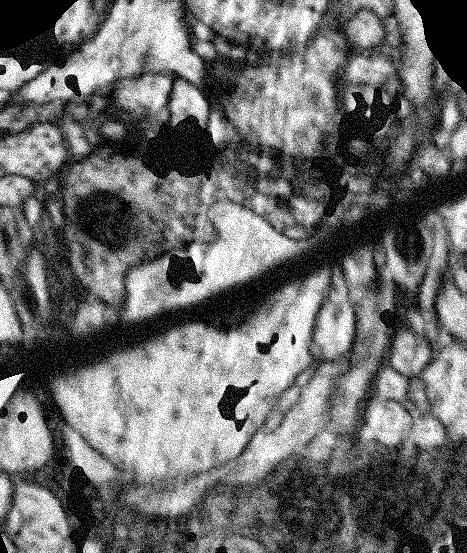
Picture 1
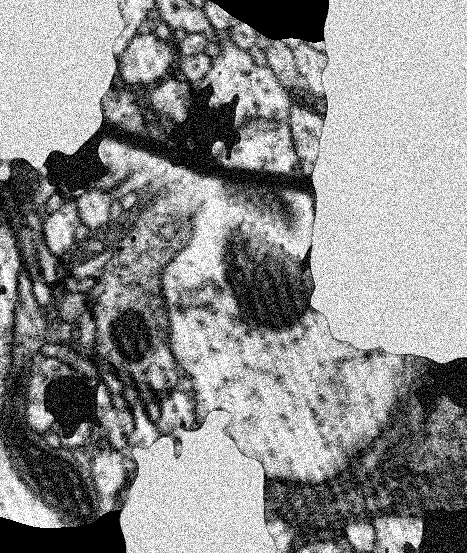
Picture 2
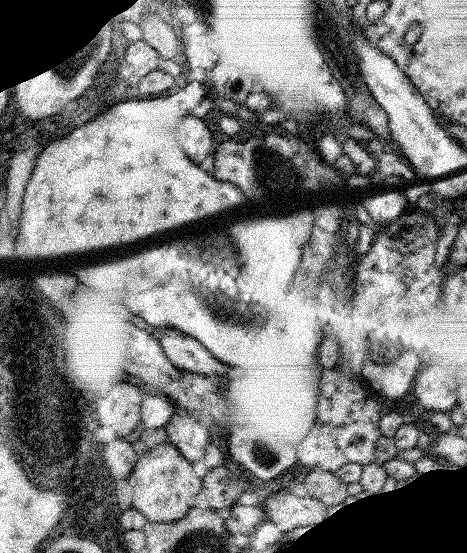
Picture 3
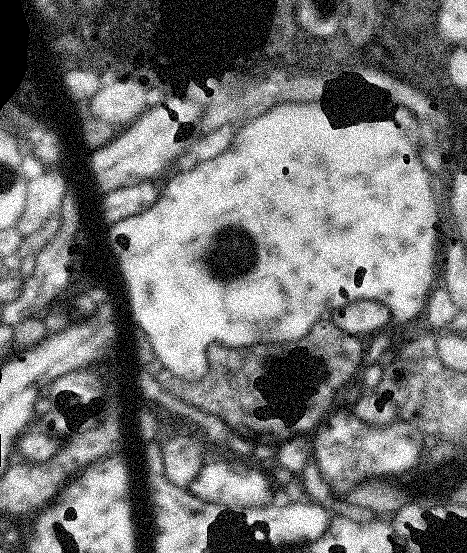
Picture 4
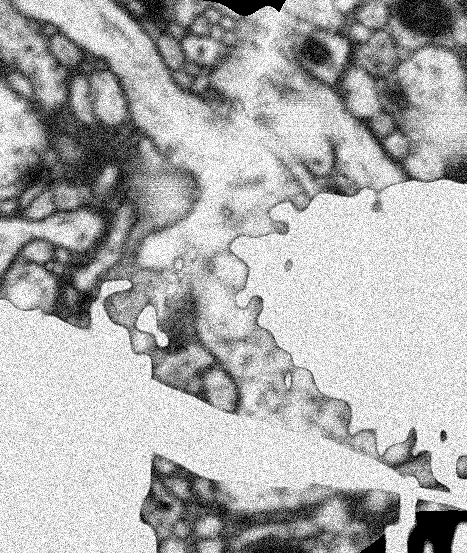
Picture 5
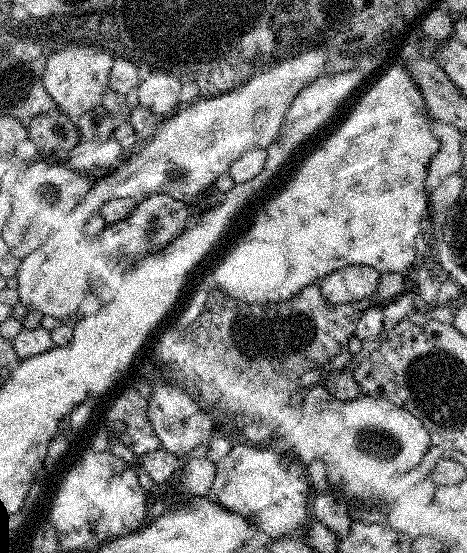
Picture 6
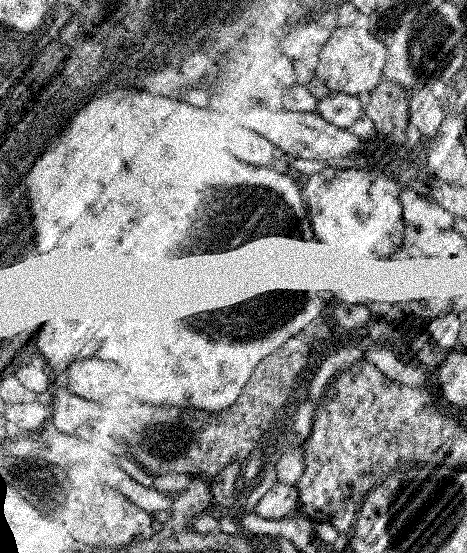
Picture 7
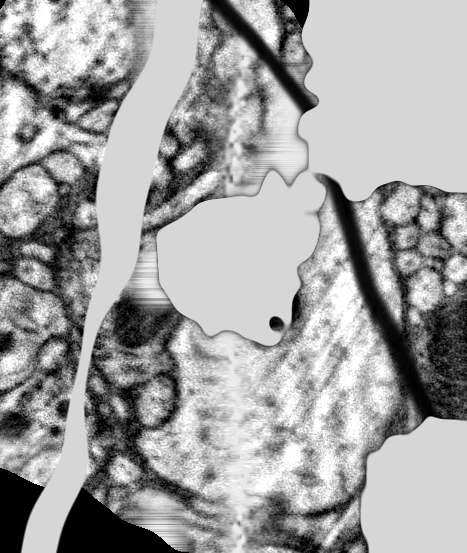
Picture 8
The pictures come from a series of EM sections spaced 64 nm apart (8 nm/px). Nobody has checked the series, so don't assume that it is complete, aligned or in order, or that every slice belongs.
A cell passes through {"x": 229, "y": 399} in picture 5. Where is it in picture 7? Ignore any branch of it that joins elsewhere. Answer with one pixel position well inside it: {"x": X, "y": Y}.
{"x": 90, "y": 379}

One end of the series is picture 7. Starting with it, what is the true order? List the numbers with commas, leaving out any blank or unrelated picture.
7, 2, 3, 1, 4, 8, 5, 6

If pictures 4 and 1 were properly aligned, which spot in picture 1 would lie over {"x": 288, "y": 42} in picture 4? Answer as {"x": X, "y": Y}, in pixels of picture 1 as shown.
{"x": 260, "y": 520}

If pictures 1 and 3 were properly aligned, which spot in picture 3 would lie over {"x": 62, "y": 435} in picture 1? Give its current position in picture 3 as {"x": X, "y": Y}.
{"x": 41, "y": 134}

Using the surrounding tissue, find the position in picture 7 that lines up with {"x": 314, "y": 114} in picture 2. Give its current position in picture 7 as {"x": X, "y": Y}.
{"x": 404, "y": 160}

